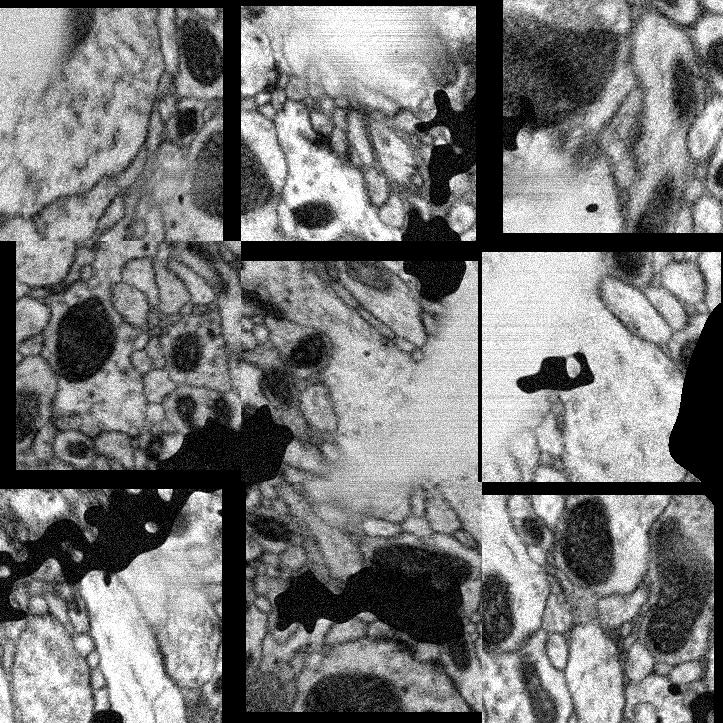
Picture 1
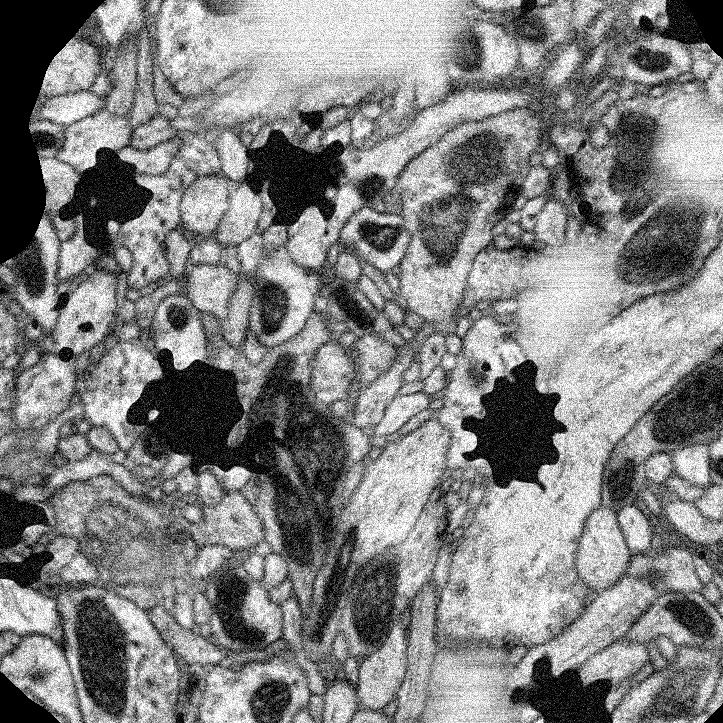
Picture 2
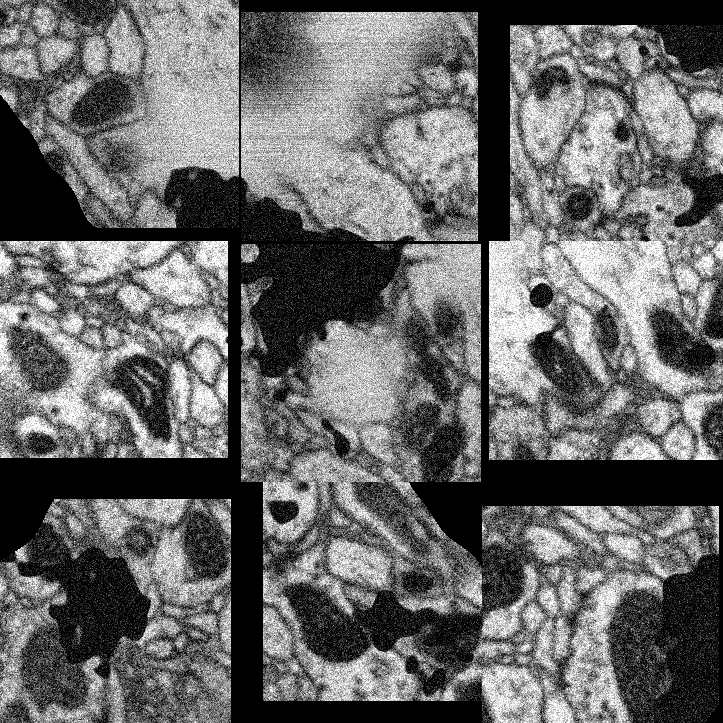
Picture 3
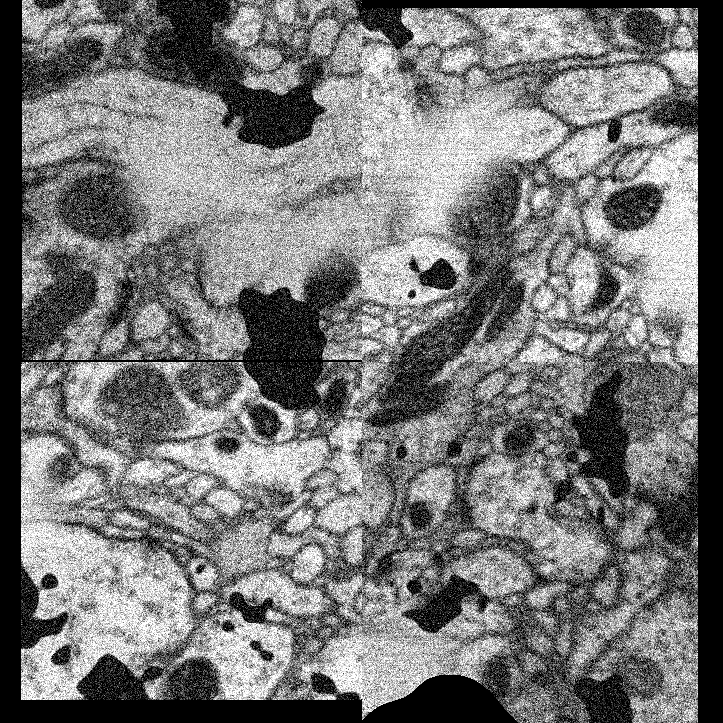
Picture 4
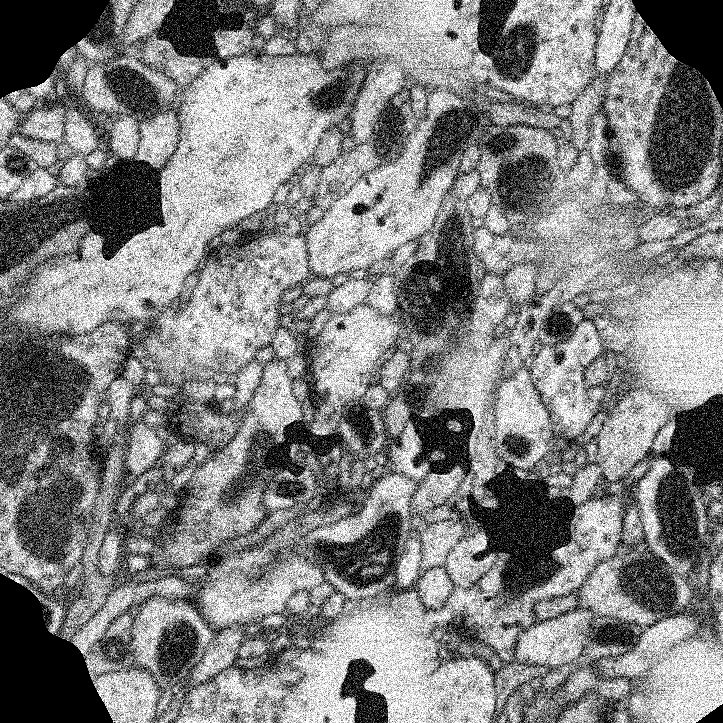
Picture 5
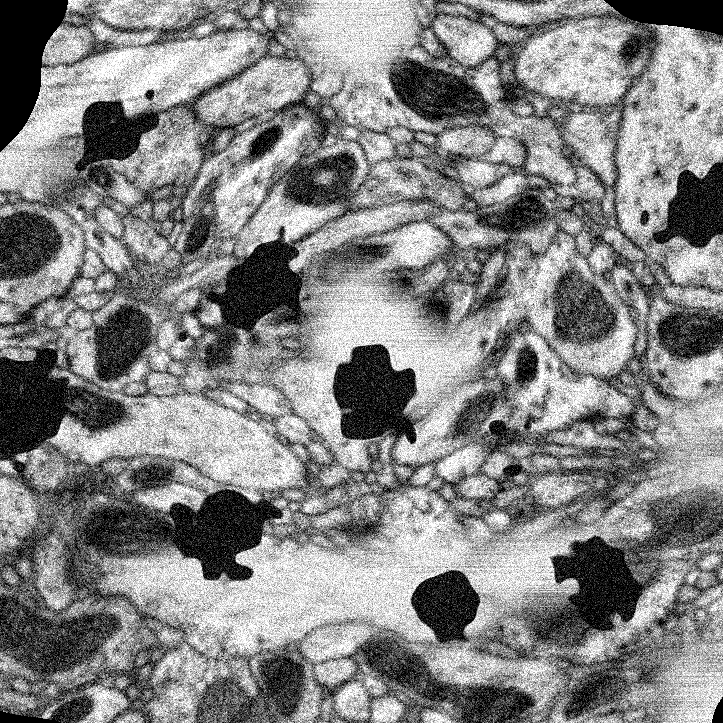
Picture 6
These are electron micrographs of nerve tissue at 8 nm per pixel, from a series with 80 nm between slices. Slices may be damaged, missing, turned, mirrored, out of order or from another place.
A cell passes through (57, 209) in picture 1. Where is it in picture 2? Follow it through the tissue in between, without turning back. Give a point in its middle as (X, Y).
(251, 98)

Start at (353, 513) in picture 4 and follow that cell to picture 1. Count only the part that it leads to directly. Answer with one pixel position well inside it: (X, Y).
(173, 298)

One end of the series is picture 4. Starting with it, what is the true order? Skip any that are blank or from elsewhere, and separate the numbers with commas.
4, 2, 5, 3, 6, 1

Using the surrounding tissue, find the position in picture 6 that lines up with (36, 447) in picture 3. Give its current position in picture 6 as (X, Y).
(523, 357)

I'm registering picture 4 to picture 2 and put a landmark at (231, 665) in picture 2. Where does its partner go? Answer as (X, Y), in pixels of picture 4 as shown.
(635, 262)

